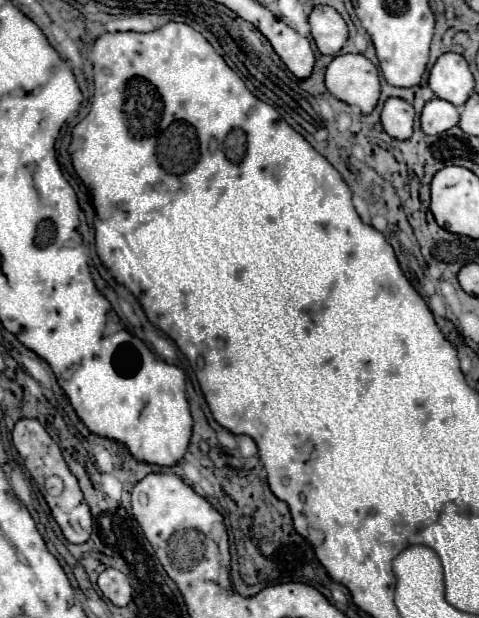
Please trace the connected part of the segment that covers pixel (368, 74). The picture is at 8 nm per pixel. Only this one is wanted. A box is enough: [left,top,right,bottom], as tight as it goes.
[326,55,380,115]

